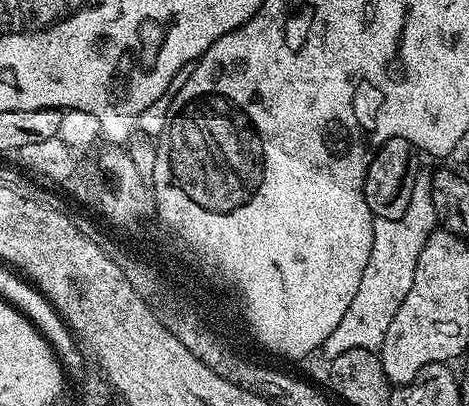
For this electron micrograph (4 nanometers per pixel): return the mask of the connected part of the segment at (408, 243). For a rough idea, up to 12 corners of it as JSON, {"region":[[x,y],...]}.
{"region":[[417,180],[402,219],[375,218],[354,303],[325,340],[331,359],[379,350],[438,222]]}

